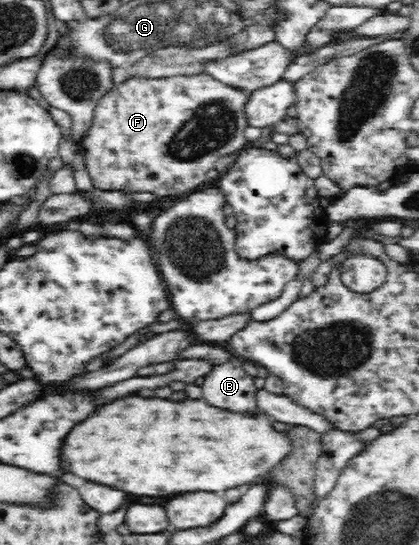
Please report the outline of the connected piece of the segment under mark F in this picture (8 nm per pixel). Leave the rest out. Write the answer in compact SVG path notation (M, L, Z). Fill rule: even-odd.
M208 74L200 75L178 75L167 78L149 78L144 76L128 76L124 81L109 91L100 99L95 106L95 113L90 125L88 133L79 141L79 153L84 158L84 168L90 173L92 179L92 187L102 189L102 191L114 191L114 189L122 189L122 191L134 191L134 193L151 192L155 195L180 195L180 193L188 193L194 191L196 187L204 185L206 173L210 169L214 169L214 163L222 157L222 155L230 155L236 149L242 149L246 145L244 131L248 126L248 120L245 115L244 107L249 98L248 93L228 87L218 79Z

